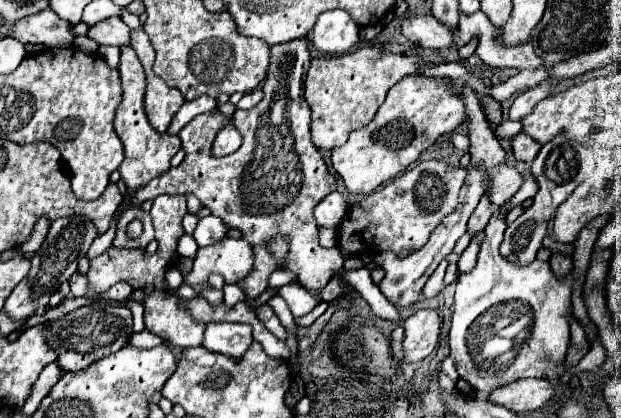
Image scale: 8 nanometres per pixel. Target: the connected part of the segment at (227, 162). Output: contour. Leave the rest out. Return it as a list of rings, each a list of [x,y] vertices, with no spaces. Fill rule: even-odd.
[[[299,38],[299,40],[291,40],[287,44],[275,44],[271,46],[271,58],[269,58],[269,78],[263,84],[263,100],[251,108],[251,110],[237,110],[233,116],[233,124],[237,126],[237,130],[243,136],[243,144],[239,150],[235,150],[229,156],[223,158],[215,158],[211,152],[213,140],[221,128],[221,120],[227,122],[221,114],[199,114],[195,116],[181,132],[181,144],[185,154],[185,160],[177,166],[177,168],[169,168],[165,174],[161,174],[159,178],[153,178],[145,188],[133,192],[129,198],[125,198],[121,202],[121,208],[117,210],[115,218],[111,220],[111,228],[107,234],[101,234],[95,238],[95,242],[91,244],[87,256],[95,258],[97,254],[103,254],[115,238],[115,224],[119,220],[119,216],[123,214],[123,210],[127,210],[129,206],[141,204],[145,200],[155,200],[159,194],[195,194],[203,206],[207,206],[211,210],[213,216],[221,218],[229,228],[237,228],[243,232],[243,238],[251,244],[253,252],[255,252],[255,262],[253,268],[249,272],[247,278],[239,280],[239,288],[245,292],[247,298],[257,298],[261,292],[265,292],[267,288],[267,280],[275,270],[293,270],[299,274],[299,282],[301,286],[317,300],[321,302],[321,288],[327,286],[327,282],[333,276],[333,268],[343,266],[343,258],[339,254],[337,248],[333,250],[325,250],[319,246],[319,228],[317,222],[313,218],[313,208],[329,194],[335,190],[335,178],[329,174],[325,160],[321,156],[321,152],[313,146],[311,142],[311,110],[305,104],[303,106],[303,80],[309,68],[311,56],[309,56],[309,40],[307,38]],[[273,238],[285,238],[289,242],[289,254],[285,256],[285,260],[277,260],[271,250],[267,248],[267,242],[271,242]]]

